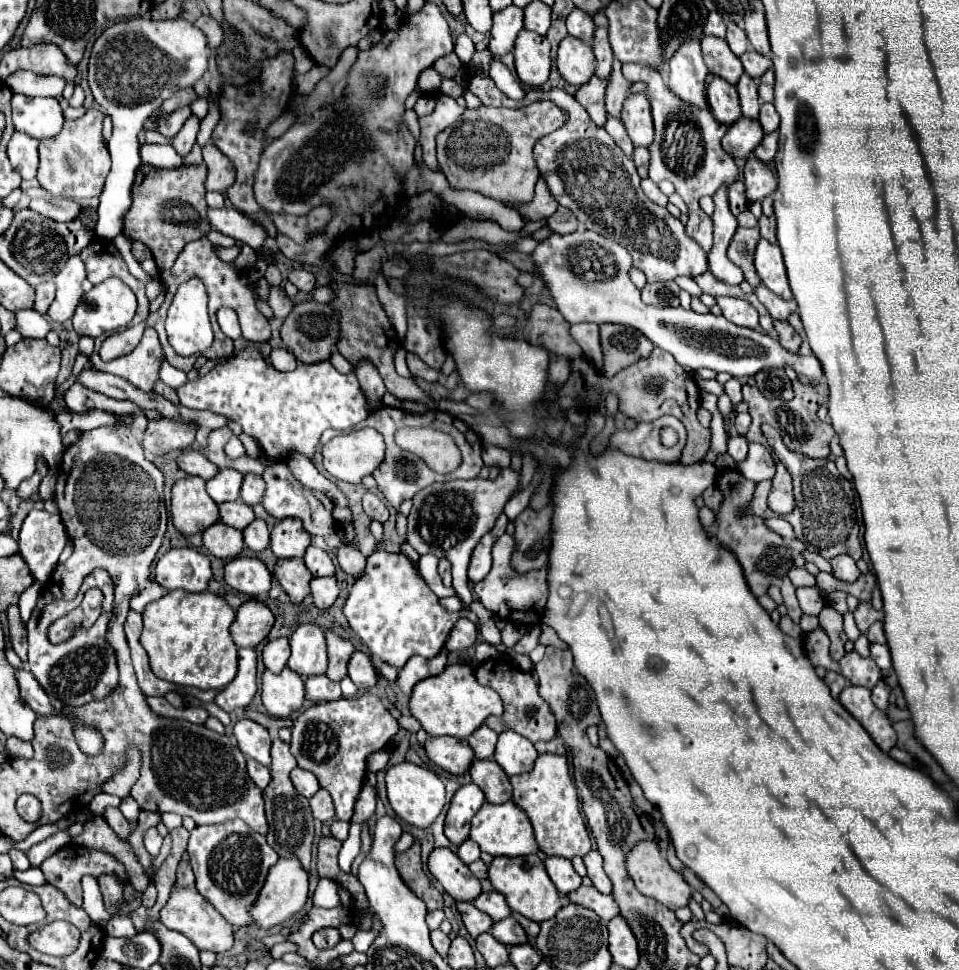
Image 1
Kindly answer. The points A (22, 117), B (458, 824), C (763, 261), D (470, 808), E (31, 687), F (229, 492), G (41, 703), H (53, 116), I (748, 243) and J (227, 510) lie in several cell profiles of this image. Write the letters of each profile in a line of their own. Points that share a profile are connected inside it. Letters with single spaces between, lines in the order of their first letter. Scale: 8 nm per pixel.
A H
B D
C
E G
F
I
J

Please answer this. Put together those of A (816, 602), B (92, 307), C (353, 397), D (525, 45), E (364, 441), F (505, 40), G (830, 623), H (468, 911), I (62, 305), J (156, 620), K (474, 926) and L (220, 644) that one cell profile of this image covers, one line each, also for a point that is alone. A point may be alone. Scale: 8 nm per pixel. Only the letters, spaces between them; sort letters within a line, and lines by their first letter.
A
B
C
D
E
F
G
H K
I
J L

